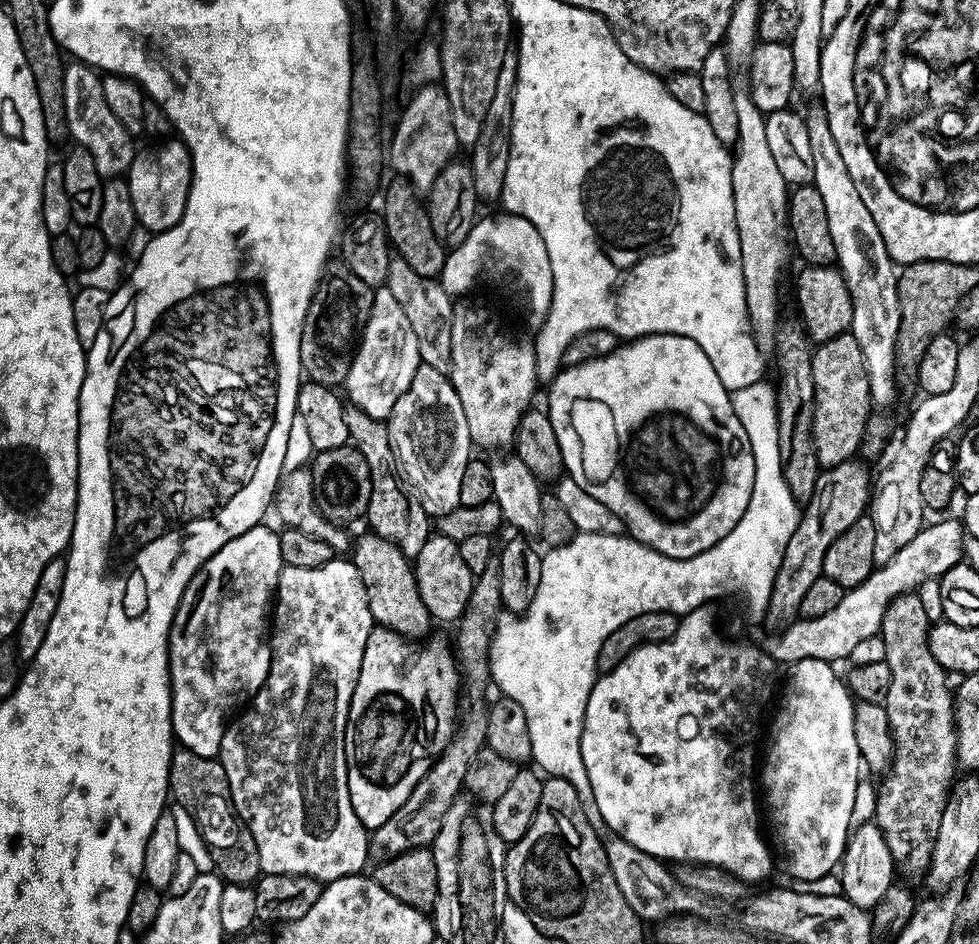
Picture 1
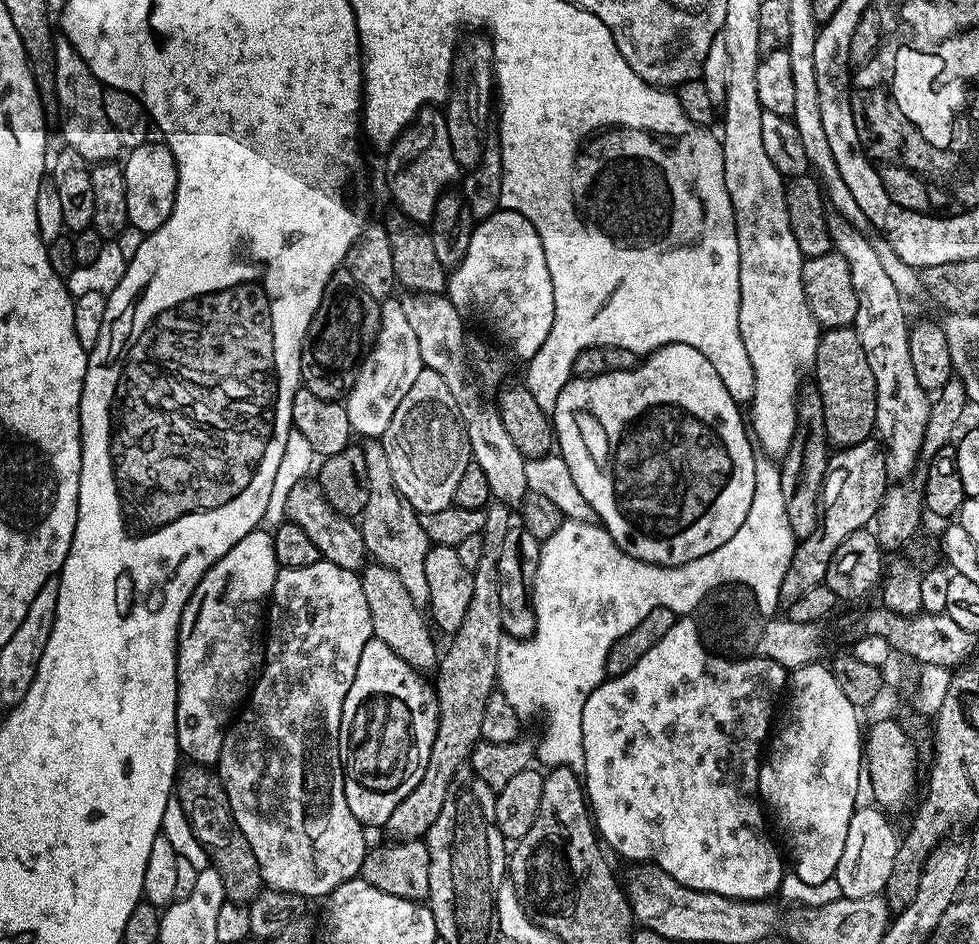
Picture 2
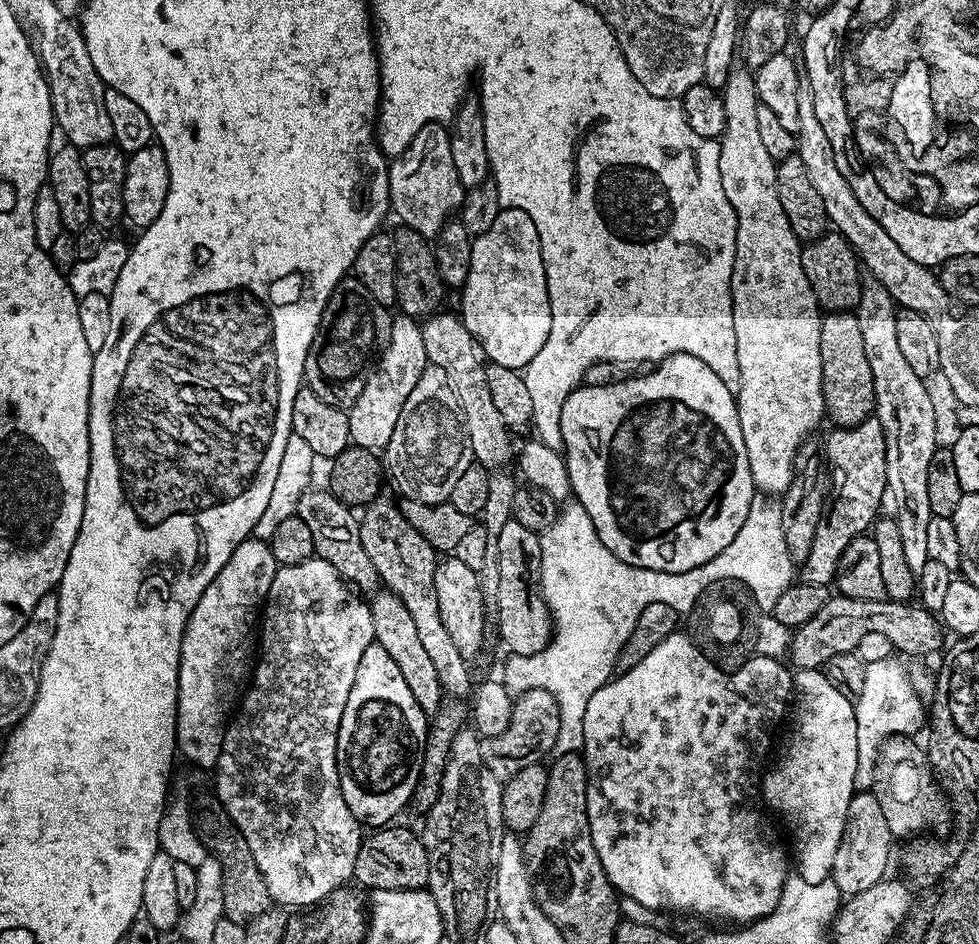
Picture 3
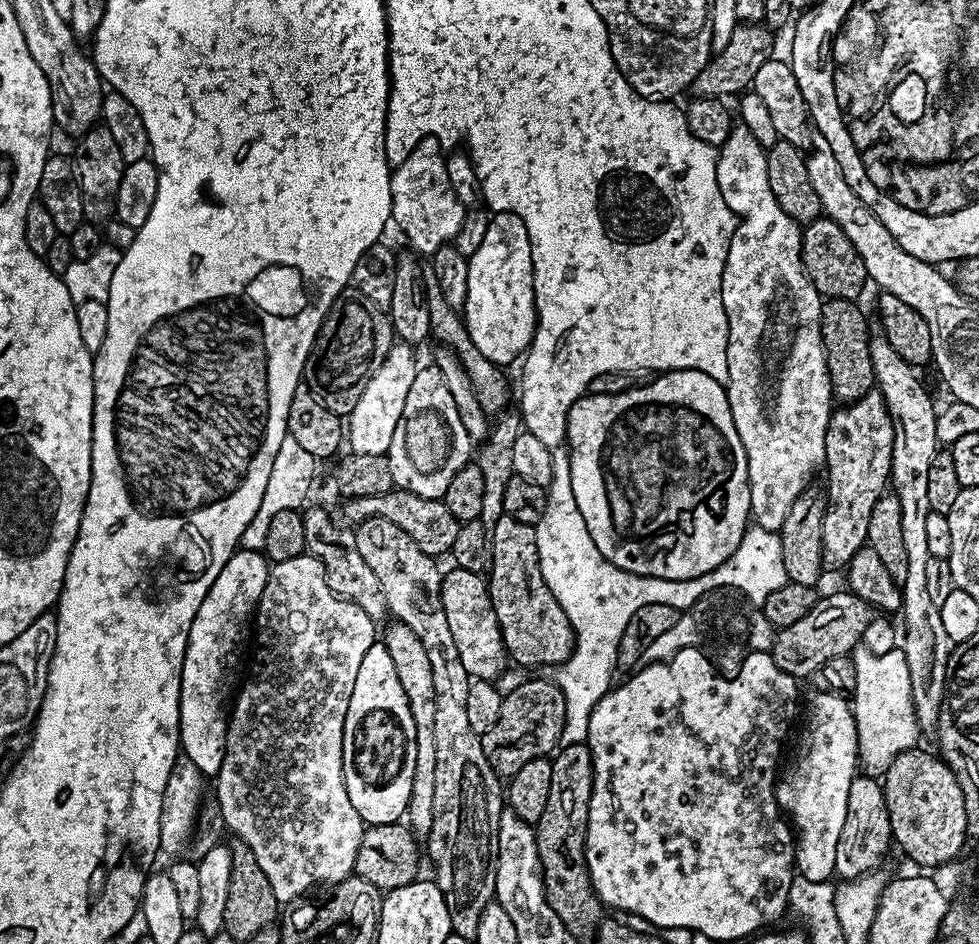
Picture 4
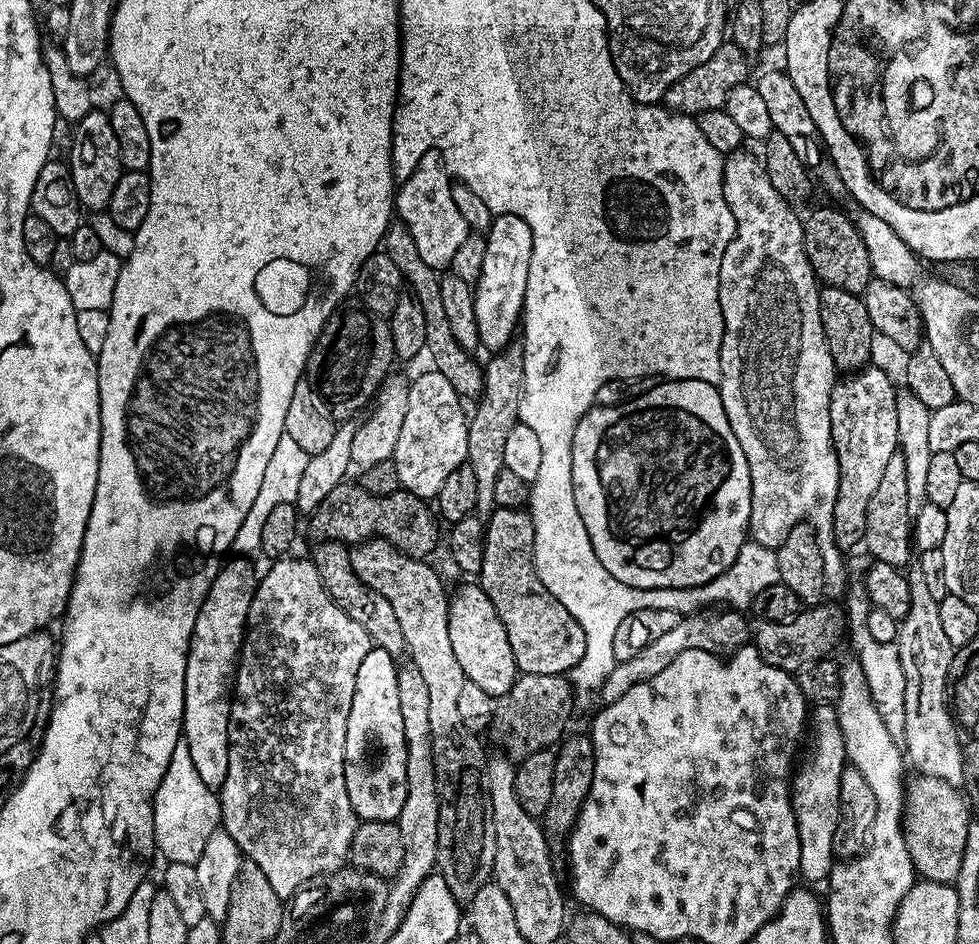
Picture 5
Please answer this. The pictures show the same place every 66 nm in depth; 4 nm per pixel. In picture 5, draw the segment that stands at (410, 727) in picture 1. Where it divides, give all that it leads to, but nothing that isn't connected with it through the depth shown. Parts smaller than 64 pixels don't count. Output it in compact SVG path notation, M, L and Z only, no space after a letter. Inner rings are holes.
M374 646L366 658L362 658L362 666L358 666L358 678L354 682L354 702L346 722L344 777L346 794L350 794L350 806L354 806L361 821L399 821L402 802L406 802L406 734L402 730L402 709L398 707L397 671L398 664L394 657Z

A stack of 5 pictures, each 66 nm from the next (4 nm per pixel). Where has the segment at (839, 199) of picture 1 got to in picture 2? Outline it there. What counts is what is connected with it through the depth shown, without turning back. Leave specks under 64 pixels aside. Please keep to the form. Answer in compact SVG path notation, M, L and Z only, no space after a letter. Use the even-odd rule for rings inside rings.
M848 222L831 229L835 251L846 258L850 266L850 279L854 282L854 294L858 294L858 314L855 329L862 350L866 350L866 362L874 374L876 387L876 426L879 439L886 449L888 474L893 481L900 482L912 472L916 459L921 459L924 431L927 428L930 407L929 393L914 375L914 362L910 362L908 345L909 321L904 321L905 301L894 290L894 282L886 274L882 262L878 262L873 241L855 232Z

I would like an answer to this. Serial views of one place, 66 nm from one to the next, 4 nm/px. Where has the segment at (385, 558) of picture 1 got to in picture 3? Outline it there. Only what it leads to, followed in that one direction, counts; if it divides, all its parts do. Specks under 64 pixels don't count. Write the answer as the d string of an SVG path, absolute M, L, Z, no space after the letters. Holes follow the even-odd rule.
M387 590L377 591L371 597L370 607L374 618L375 643L380 644L382 650L386 650L386 654L390 654L390 658L394 658L398 670L402 670L402 678L406 678L406 686L410 686L410 694L414 694L414 702L418 702L418 706L426 714L435 714L441 711L440 696L442 697L442 689L438 670L434 670L434 662L430 662L430 654L426 654L426 650L418 638L418 626L414 626L414 618L410 618L410 610L406 610L406 606L402 606L400 599Z

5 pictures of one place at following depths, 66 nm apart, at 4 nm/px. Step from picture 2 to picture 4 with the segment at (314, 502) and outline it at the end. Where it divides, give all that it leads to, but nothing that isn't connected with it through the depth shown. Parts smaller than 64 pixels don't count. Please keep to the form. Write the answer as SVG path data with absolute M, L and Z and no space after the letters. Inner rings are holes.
M309 507L303 513L304 525L306 526L306 549L318 562L322 562L324 567L324 577L343 600L354 602L365 614L374 622L380 622L383 616L389 615L386 594L382 594L382 586L378 586L378 578L374 575L374 570L366 566L362 559L362 554L358 554L358 542L356 533L351 527L343 528L340 524L332 521L332 516L324 508Z

